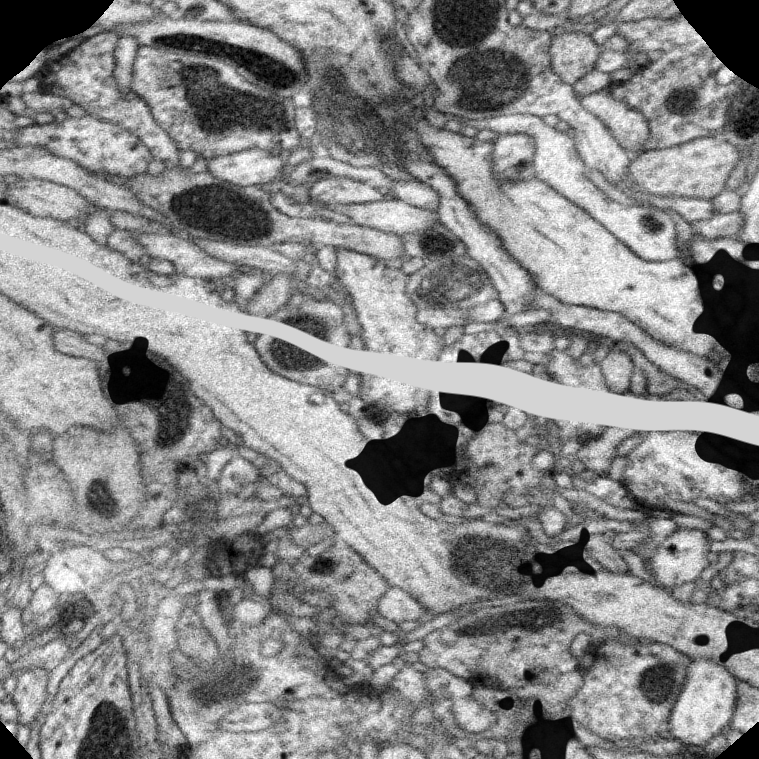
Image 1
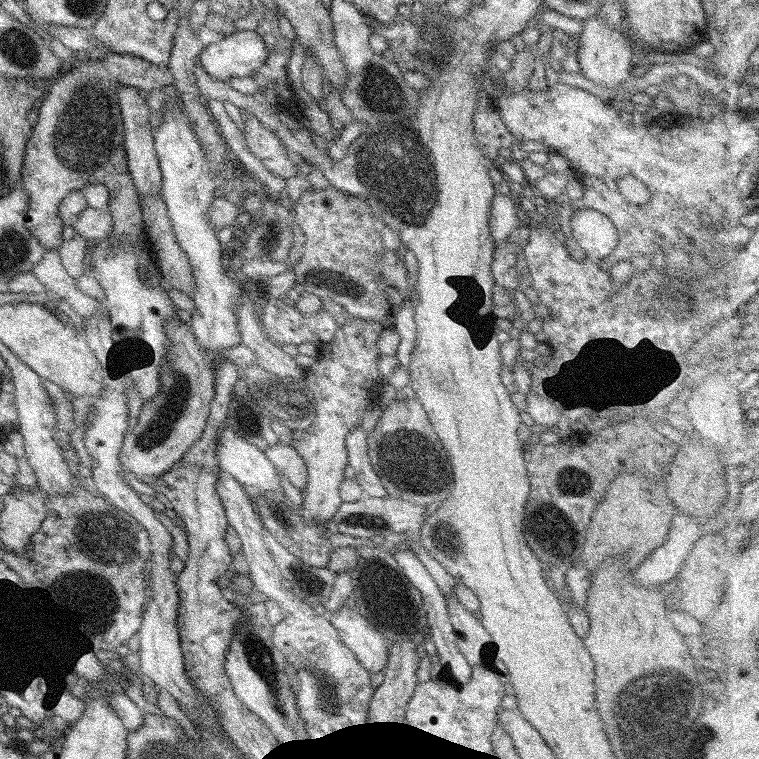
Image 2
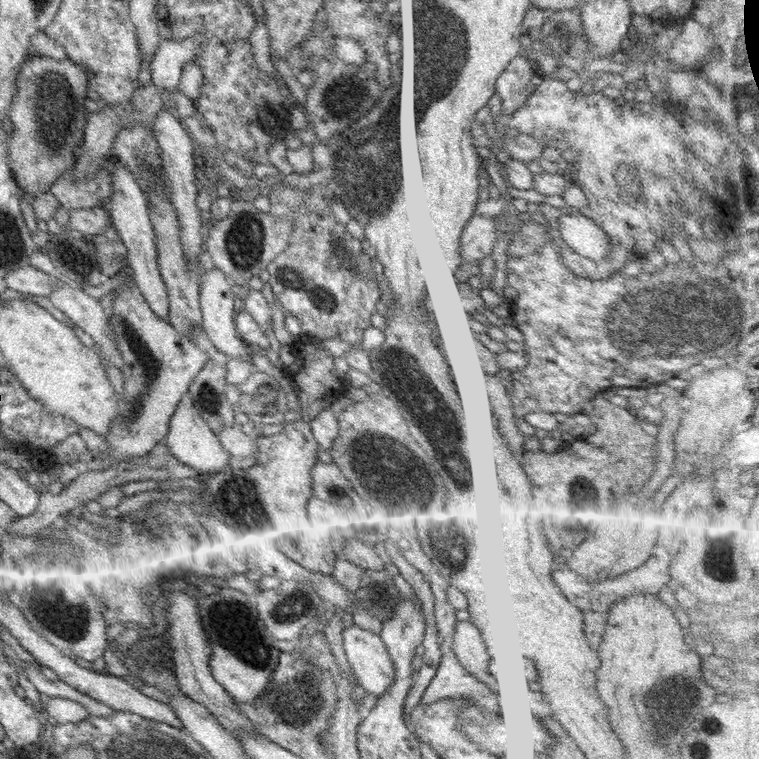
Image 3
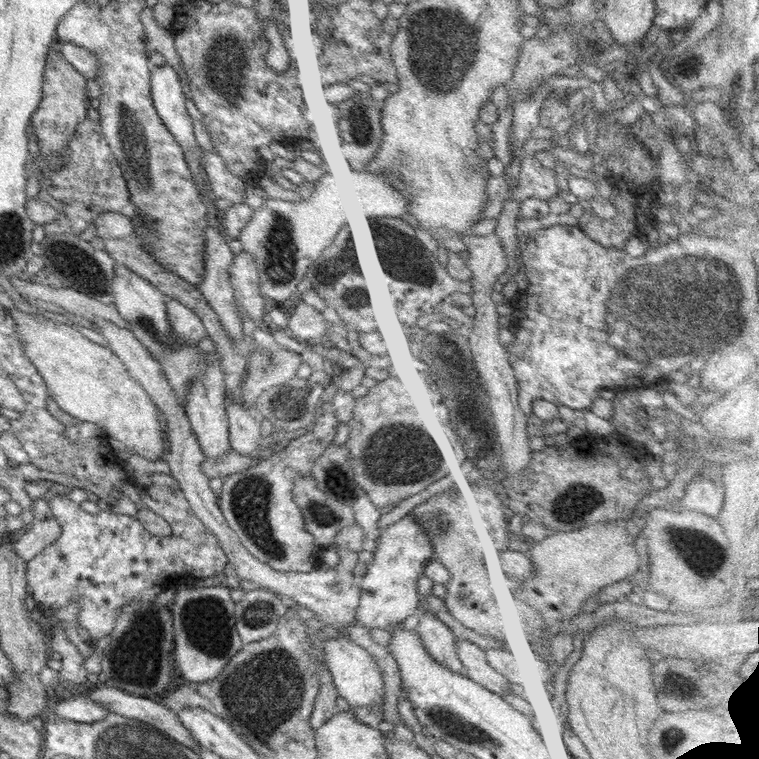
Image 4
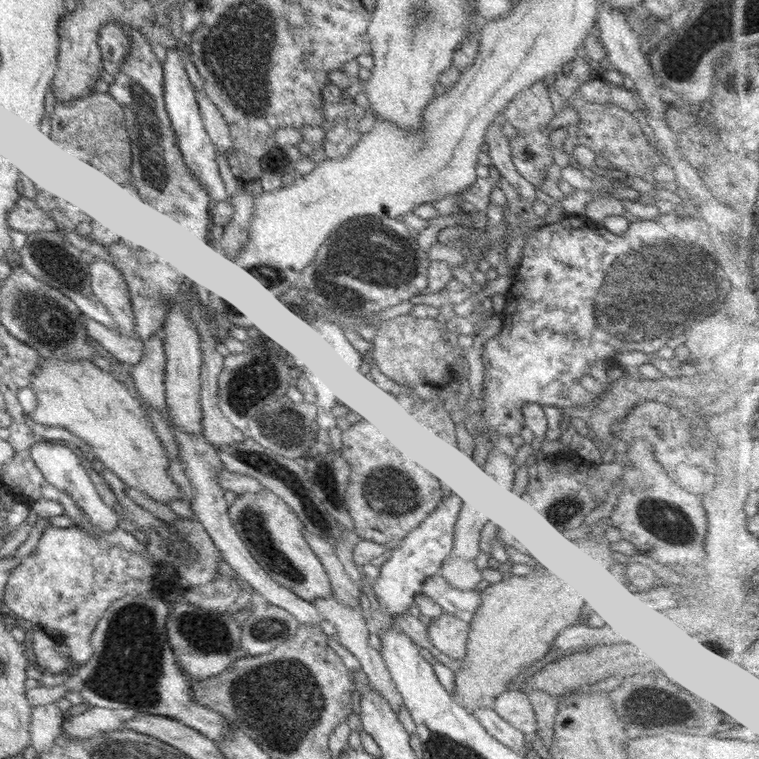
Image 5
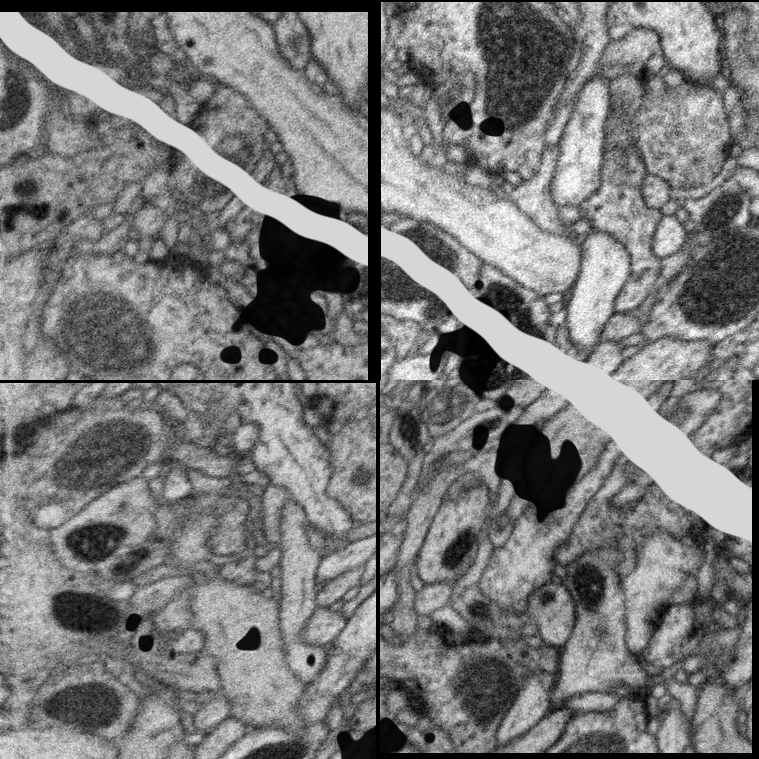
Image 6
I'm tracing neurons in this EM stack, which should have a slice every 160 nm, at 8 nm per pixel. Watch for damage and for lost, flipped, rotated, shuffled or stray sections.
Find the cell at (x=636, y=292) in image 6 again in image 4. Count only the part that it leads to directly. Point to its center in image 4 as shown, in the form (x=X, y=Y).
(x=152, y=162)

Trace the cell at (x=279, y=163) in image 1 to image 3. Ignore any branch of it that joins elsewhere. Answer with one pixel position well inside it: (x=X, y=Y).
(x=372, y=668)

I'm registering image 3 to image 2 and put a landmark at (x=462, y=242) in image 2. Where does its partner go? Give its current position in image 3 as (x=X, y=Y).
(x=446, y=236)

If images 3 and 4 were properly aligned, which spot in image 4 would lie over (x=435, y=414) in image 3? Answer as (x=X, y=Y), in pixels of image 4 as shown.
(x=469, y=391)

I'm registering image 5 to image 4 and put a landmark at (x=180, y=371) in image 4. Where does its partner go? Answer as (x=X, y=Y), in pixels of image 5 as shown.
(x=163, y=385)

